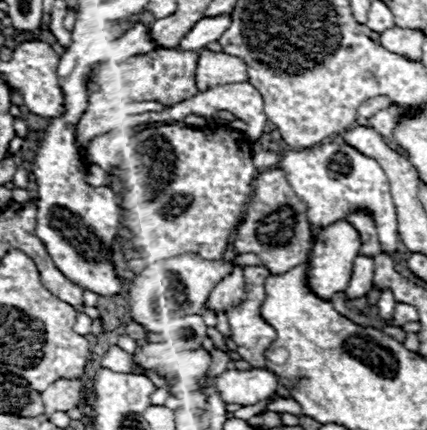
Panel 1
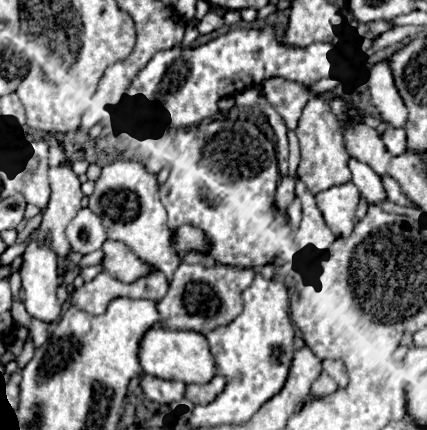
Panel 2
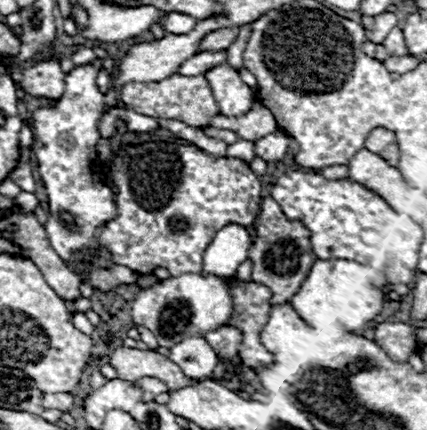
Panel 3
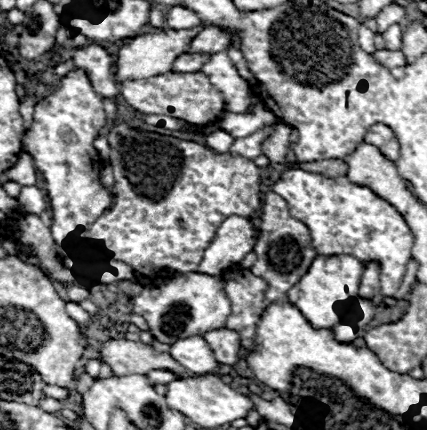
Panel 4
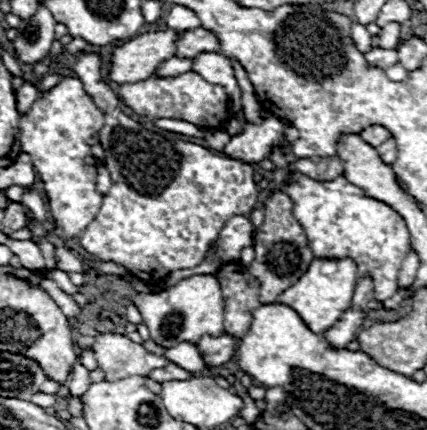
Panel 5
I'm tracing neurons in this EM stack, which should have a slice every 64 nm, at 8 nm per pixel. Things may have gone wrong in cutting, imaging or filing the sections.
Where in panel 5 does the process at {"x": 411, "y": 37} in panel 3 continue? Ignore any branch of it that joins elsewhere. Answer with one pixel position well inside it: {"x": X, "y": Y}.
{"x": 411, "y": 53}

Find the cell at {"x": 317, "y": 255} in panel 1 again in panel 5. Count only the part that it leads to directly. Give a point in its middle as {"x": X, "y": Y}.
{"x": 327, "y": 290}

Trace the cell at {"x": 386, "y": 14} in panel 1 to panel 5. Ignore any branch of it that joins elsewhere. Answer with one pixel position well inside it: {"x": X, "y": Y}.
{"x": 389, "y": 38}

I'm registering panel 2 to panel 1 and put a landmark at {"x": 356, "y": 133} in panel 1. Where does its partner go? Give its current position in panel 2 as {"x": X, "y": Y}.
{"x": 312, "y": 365}

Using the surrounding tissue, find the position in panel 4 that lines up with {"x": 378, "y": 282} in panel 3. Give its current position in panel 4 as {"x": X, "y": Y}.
{"x": 377, "y": 288}

